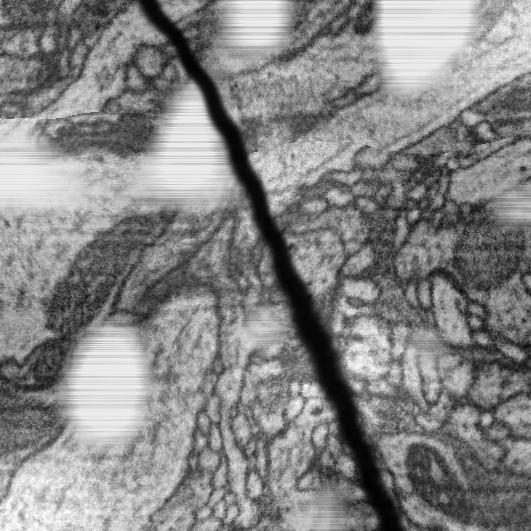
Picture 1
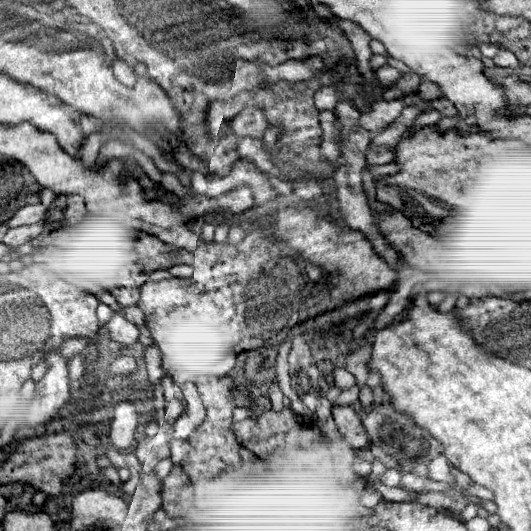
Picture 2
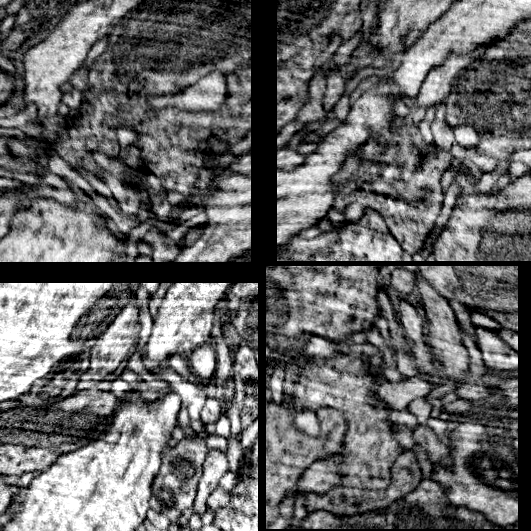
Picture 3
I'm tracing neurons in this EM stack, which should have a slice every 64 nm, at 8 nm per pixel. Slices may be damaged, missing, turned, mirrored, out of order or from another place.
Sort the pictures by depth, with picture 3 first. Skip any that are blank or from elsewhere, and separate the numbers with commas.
3, 2, 1

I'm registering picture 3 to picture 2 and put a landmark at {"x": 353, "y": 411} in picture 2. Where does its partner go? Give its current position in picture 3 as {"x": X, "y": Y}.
{"x": 207, "y": 451}

